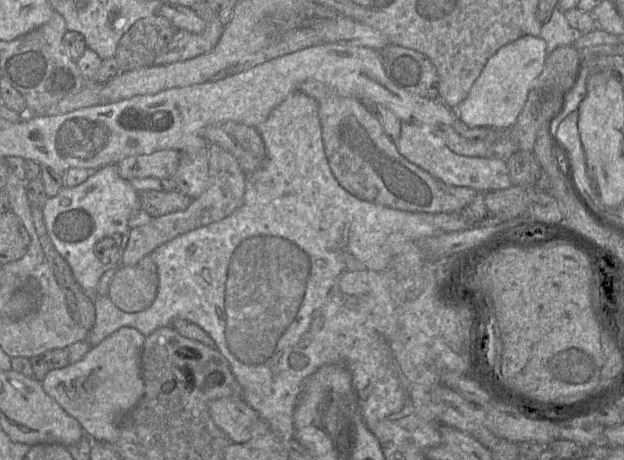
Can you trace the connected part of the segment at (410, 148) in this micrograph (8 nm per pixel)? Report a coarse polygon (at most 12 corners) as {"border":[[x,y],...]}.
{"border":[[403,122],[394,144],[447,185],[476,191],[512,186],[510,136],[494,157],[453,152],[429,129]]}

